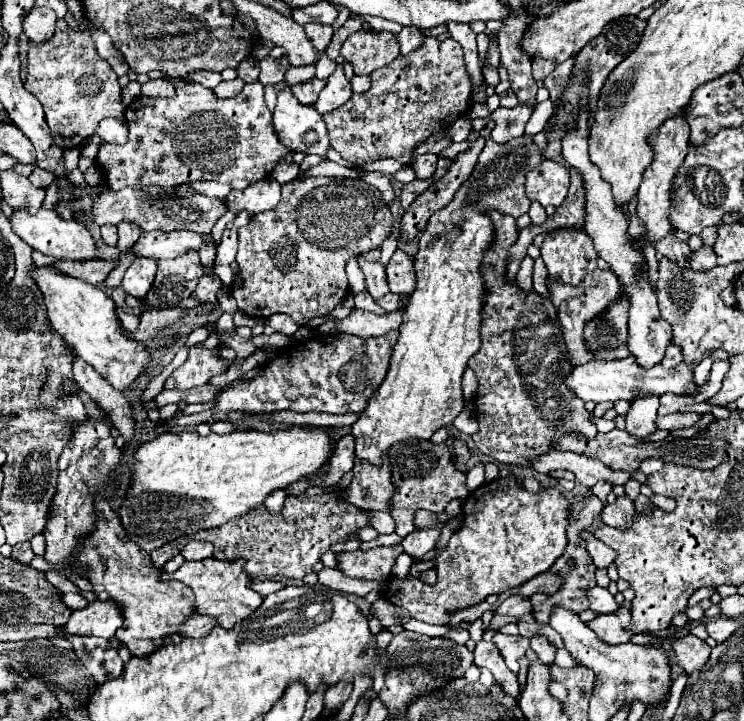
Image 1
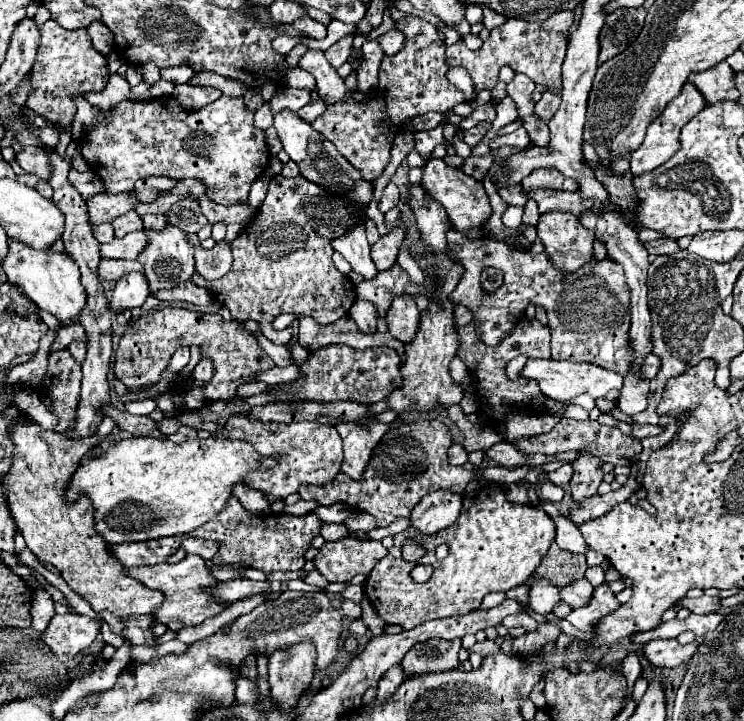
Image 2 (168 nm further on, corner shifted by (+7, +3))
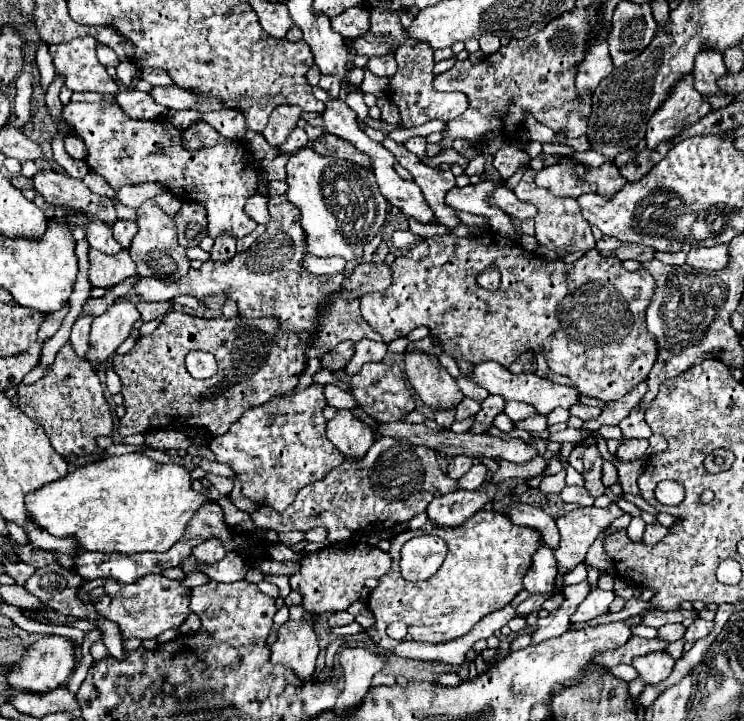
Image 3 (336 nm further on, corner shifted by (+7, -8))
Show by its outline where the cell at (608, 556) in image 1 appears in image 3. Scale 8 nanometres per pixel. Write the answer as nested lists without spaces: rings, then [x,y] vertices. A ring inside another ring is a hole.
[[[517,502],[509,508],[505,508],[505,514],[511,518],[513,524],[537,530],[541,534],[541,540],[545,544],[549,544],[553,550],[559,546],[559,532],[557,532],[555,520],[543,508],[535,508],[531,504]]]

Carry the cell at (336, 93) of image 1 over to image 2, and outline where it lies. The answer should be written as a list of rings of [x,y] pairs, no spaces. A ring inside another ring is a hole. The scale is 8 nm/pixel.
[[[317,97],[315,101],[309,101],[305,107],[301,107],[299,111],[297,111],[297,115],[301,117],[301,119],[305,119],[305,121],[313,121],[315,117],[319,117],[323,111],[327,109],[327,101],[323,101],[321,97]]]

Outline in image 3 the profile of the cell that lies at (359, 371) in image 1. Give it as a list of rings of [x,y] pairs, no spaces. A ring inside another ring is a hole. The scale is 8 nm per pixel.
[[[369,362],[355,376],[349,376],[343,370],[337,370],[333,374],[335,374],[337,380],[347,382],[347,384],[353,386],[351,394],[355,396],[355,400],[361,404],[361,408],[371,418],[375,418],[379,422],[397,422],[397,420],[403,420],[409,412],[415,410],[415,398],[411,396],[411,390],[405,384],[405,374],[403,374],[403,370],[397,364],[387,366],[383,362]]]

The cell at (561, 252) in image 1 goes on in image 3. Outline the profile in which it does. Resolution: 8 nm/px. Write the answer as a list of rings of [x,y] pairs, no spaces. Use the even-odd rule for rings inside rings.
[[[527,168],[523,172],[523,178],[513,192],[517,198],[519,198],[519,194],[525,194],[525,202],[535,204],[539,208],[539,212],[535,216],[535,238],[545,248],[557,252],[559,256],[567,256],[571,252],[585,252],[585,250],[591,250],[595,246],[591,226],[587,224],[587,220],[583,220],[577,200],[569,198],[569,196],[563,196],[563,198],[553,196],[551,192],[547,192],[547,188],[539,188],[535,184],[535,170],[533,168]]]

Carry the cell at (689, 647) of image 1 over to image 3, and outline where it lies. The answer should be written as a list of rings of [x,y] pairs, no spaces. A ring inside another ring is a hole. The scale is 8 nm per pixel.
[[[651,652],[647,656],[633,658],[631,666],[645,684],[659,684],[671,674],[675,660],[667,652]]]

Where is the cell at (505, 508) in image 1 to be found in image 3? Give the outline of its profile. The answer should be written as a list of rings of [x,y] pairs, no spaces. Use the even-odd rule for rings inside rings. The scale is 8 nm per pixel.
[[[493,510],[475,512],[469,520],[465,520],[459,528],[443,528],[439,524],[425,522],[419,530],[405,530],[391,538],[391,570],[381,576],[379,586],[373,588],[369,596],[369,610],[375,616],[375,626],[367,630],[369,638],[381,648],[393,648],[397,642],[387,636],[385,628],[391,622],[405,622],[409,626],[407,638],[415,642],[429,644],[445,644],[465,636],[483,616],[505,608],[521,590],[523,590],[523,574],[531,566],[531,558],[541,546],[541,536],[533,532],[533,528],[515,526],[505,514]],[[433,534],[441,536],[447,546],[447,558],[427,580],[409,582],[399,572],[399,552],[403,544],[415,536]]]

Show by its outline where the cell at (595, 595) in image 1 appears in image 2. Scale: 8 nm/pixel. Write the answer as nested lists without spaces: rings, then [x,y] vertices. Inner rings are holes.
[[[583,577],[561,589],[561,601],[565,601],[571,607],[583,607],[583,605],[587,605],[587,601],[591,601],[593,591],[595,591],[595,587]]]

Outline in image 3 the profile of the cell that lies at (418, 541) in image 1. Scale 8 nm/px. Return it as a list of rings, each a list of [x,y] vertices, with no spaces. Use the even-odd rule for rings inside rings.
[[[489,484],[479,490],[455,490],[451,494],[443,494],[427,506],[427,514],[433,522],[441,526],[461,526],[471,514],[479,512],[487,502],[495,500],[499,484]]]

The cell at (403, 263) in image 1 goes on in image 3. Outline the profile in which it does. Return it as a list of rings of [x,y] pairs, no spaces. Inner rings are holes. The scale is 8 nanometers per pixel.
[[[407,352],[405,374],[423,404],[431,410],[453,410],[465,398],[457,380],[439,364],[437,356]]]

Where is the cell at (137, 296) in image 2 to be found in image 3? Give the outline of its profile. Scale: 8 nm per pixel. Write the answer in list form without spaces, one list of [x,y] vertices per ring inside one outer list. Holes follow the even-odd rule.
[[[117,300],[105,314],[97,316],[91,324],[89,350],[85,356],[87,362],[107,362],[115,354],[119,344],[129,338],[129,332],[137,320],[139,312],[129,300]]]

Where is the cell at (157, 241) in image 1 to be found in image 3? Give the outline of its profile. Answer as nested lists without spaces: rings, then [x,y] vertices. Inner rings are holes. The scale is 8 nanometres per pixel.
[[[89,248],[89,284],[91,286],[111,288],[129,276],[135,276],[135,262],[131,260],[127,250],[121,250],[115,256],[109,256]]]

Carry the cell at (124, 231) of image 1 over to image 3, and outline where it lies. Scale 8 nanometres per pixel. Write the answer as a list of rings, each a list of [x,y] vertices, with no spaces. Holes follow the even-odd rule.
[[[117,220],[117,222],[113,224],[113,236],[115,236],[115,240],[117,240],[123,248],[129,248],[135,232],[137,232],[137,224],[135,224],[135,222]]]

